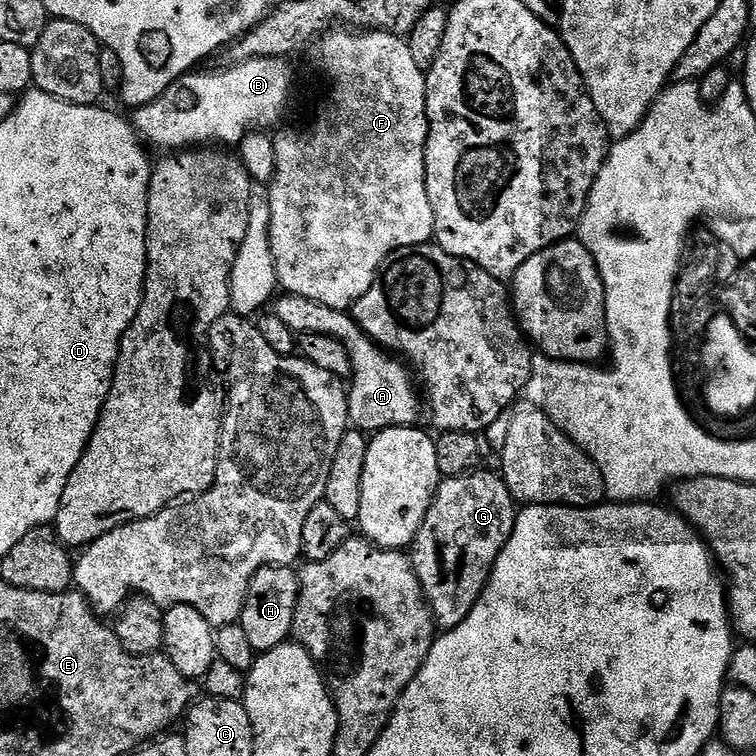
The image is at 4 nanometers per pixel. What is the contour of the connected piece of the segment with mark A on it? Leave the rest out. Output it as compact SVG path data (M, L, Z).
M287 294L277 295L275 306L274 315L282 318L282 322L286 322L286 326L290 326L297 337L306 334L329 336L344 347L346 354L350 354L352 374L348 393L348 419L355 431L375 434L388 428L410 428L419 421L416 419L420 416L420 408L422 412L422 396L409 365L388 349L375 344L351 314L322 306L322 302L310 302L310 298Z

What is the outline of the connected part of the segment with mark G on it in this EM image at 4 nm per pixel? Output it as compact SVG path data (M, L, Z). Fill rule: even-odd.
M477 470L469 476L449 476L441 479L436 497L432 500L430 510L410 545L412 565L418 574L428 607L432 609L432 618L440 630L451 630L460 625L474 610L478 598L488 585L490 574L498 562L498 554L506 546L510 534L516 525L518 511L517 501L512 499L503 476L495 471Z

